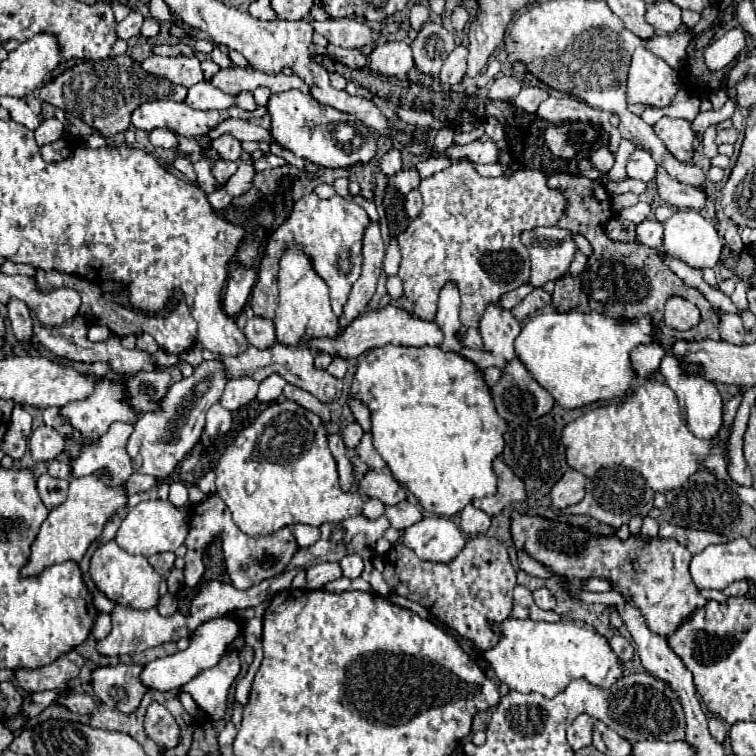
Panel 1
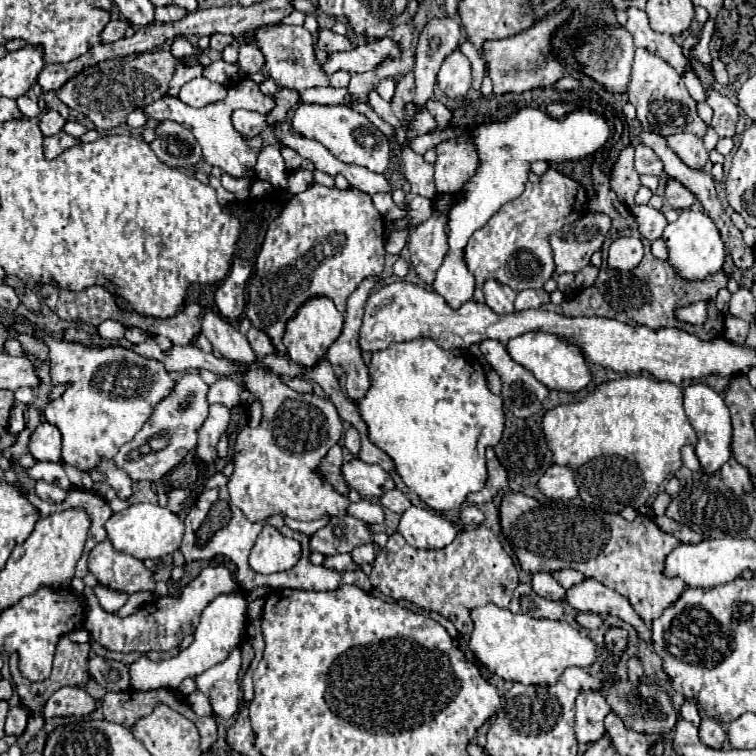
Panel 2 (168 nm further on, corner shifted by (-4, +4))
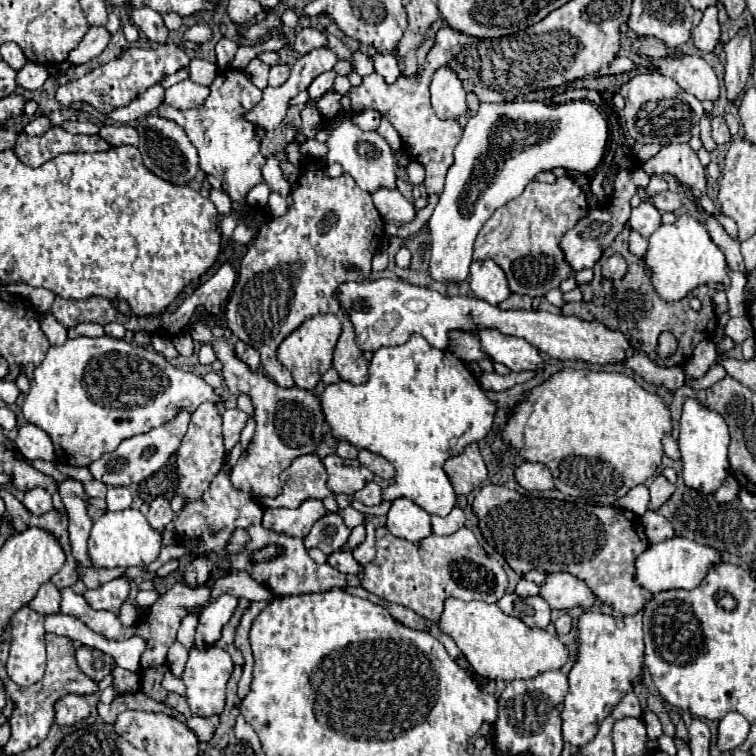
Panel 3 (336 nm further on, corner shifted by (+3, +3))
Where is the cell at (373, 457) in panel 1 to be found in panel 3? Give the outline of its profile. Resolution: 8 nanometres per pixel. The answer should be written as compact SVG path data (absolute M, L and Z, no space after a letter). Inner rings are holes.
M361 450L361 454L359 454L359 462L365 464L373 474L377 474L377 476L381 476L381 478L391 480L391 478L395 476L395 468L393 468L393 464L391 464L389 460L385 460L383 456L379 456L379 454L369 454L369 452Z

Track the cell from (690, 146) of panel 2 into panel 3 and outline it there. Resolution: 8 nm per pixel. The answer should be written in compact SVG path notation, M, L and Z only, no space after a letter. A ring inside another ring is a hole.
M669 144L663 146L659 154L643 164L643 170L653 174L673 174L681 184L689 186L695 192L705 192L707 188L707 174L701 166L697 152L693 152L687 144Z

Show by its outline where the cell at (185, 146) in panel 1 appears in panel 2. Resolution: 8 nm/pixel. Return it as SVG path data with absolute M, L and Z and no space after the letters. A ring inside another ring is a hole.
M162 121L158 127L156 127L156 139L150 143L152 151L156 153L156 157L170 165L170 167L194 167L200 159L202 159L202 149L198 145L198 141L194 139L194 135L182 127L180 123L174 123L174 121Z

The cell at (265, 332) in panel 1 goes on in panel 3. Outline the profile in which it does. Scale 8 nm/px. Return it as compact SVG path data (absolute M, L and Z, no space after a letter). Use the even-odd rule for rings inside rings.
M237 340L237 342L235 342L235 354L237 354L237 358L243 360L251 370L257 370L257 368L259 368L259 352L257 352L253 346Z

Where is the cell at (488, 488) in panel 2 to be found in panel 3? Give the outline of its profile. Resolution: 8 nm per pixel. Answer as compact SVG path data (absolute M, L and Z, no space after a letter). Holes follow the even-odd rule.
M467 444L463 454L457 454L443 464L443 470L449 476L457 496L469 494L473 488L481 486L483 480L487 480L487 468L477 444Z

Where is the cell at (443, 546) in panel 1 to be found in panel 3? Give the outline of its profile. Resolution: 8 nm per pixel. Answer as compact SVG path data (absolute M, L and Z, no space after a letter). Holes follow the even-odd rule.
M397 498L387 512L387 528L393 536L419 542L431 534L431 520L429 514L409 498Z

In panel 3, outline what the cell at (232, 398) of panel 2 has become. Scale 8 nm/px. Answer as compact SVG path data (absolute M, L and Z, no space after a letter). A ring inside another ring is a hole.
M79 336L75 340L67 340L63 346L51 346L43 362L35 368L31 390L23 402L23 416L27 422L49 434L55 458L61 464L89 466L99 456L113 452L123 440L145 434L155 426L163 426L163 422L175 418L179 410L193 412L207 400L219 402L213 388L209 388L201 376L171 366L159 352L145 350L143 346L133 346L111 336Z

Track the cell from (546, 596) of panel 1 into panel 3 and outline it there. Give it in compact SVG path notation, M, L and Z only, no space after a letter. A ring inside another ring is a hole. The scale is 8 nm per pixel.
M519 580L517 586L515 586L515 594L521 596L521 598L527 598L527 596L535 596L539 594L539 586L535 582L527 582L527 580Z

